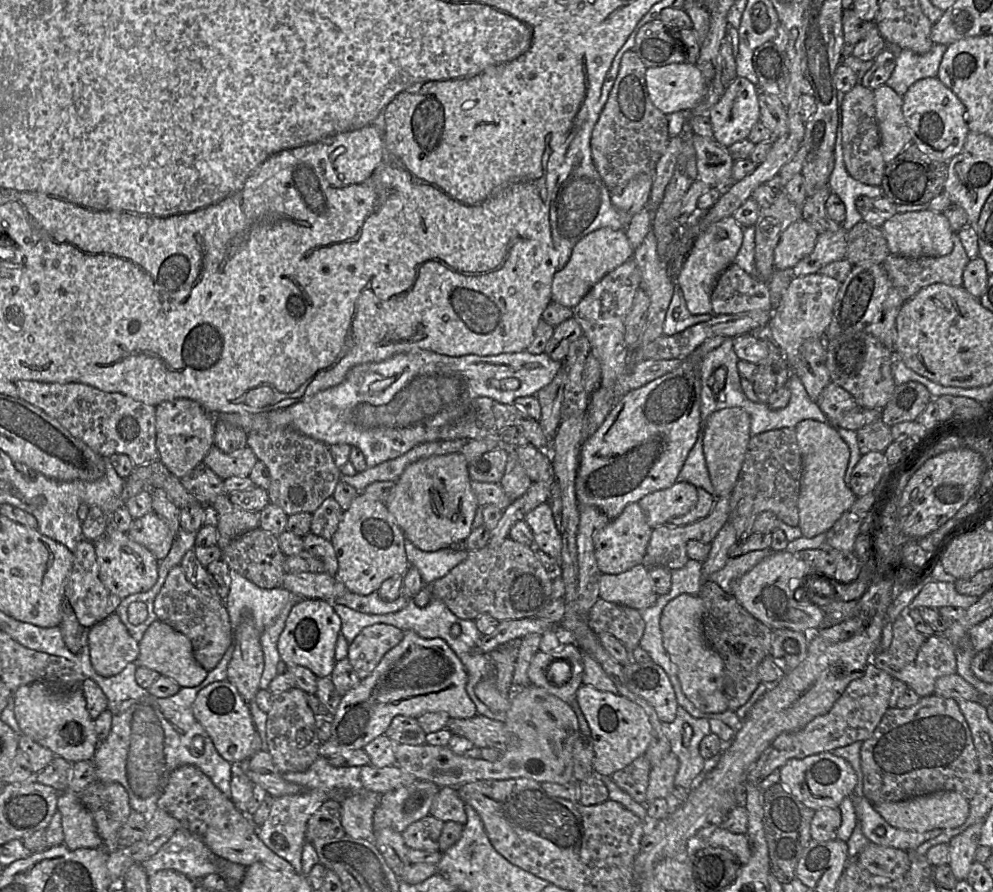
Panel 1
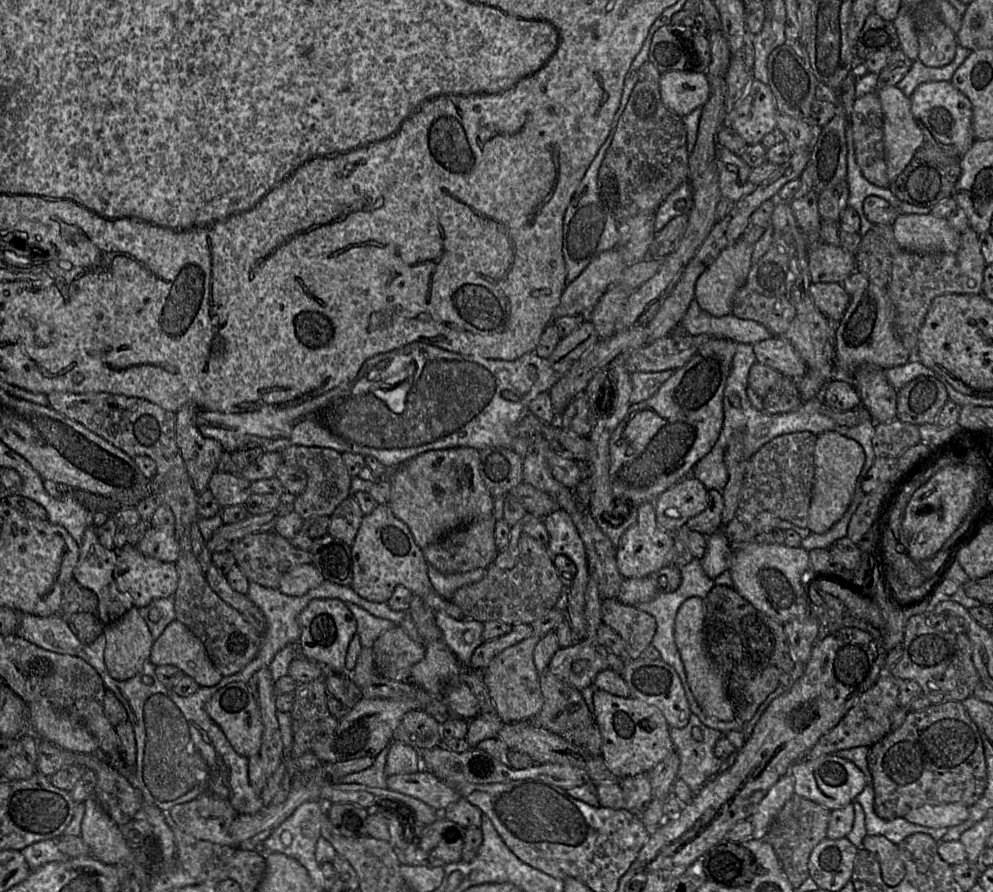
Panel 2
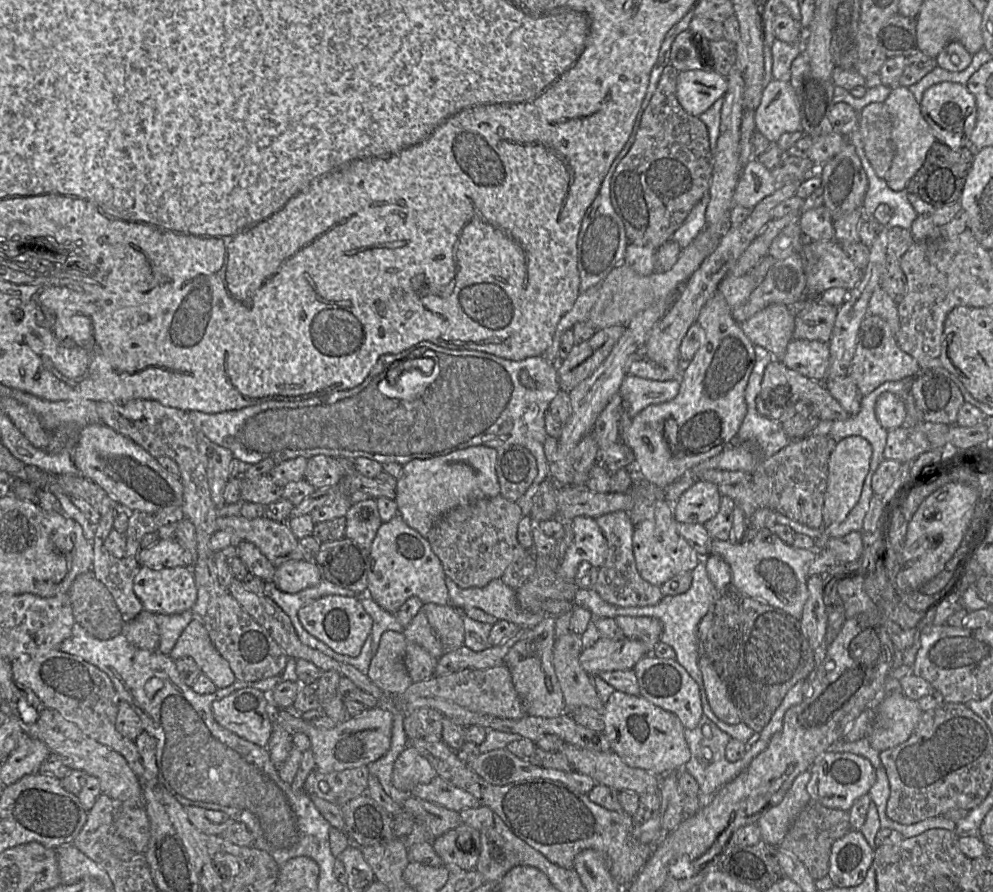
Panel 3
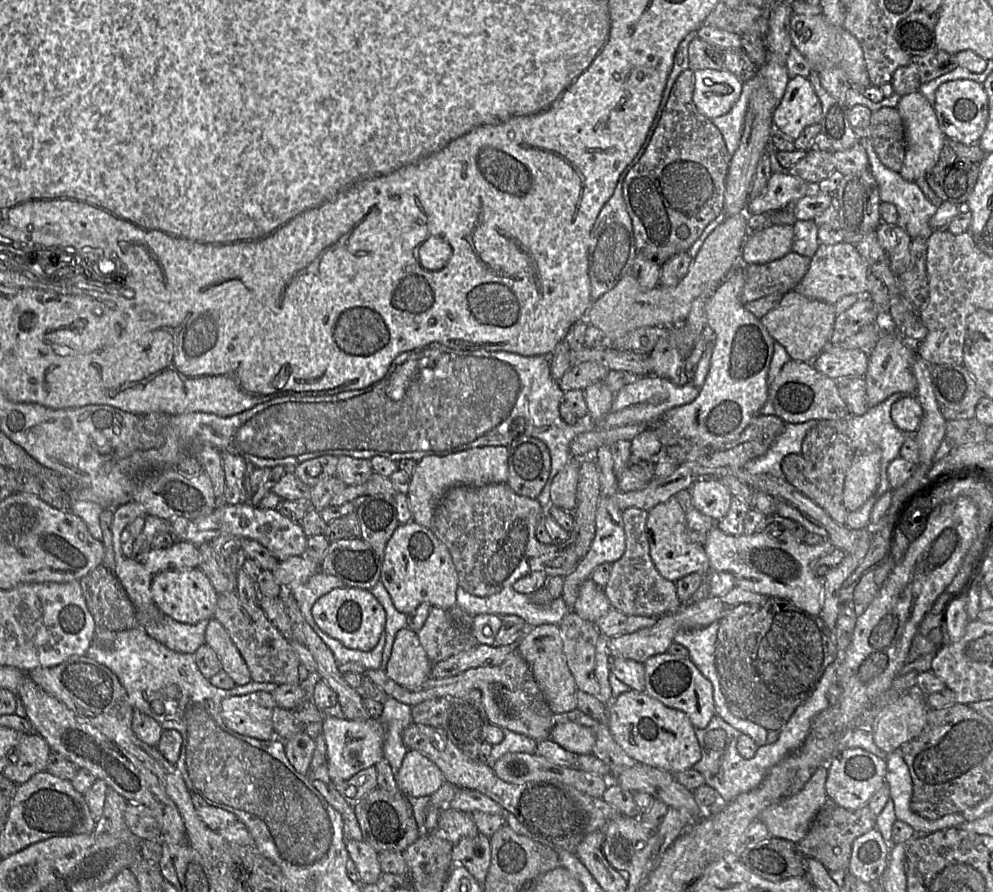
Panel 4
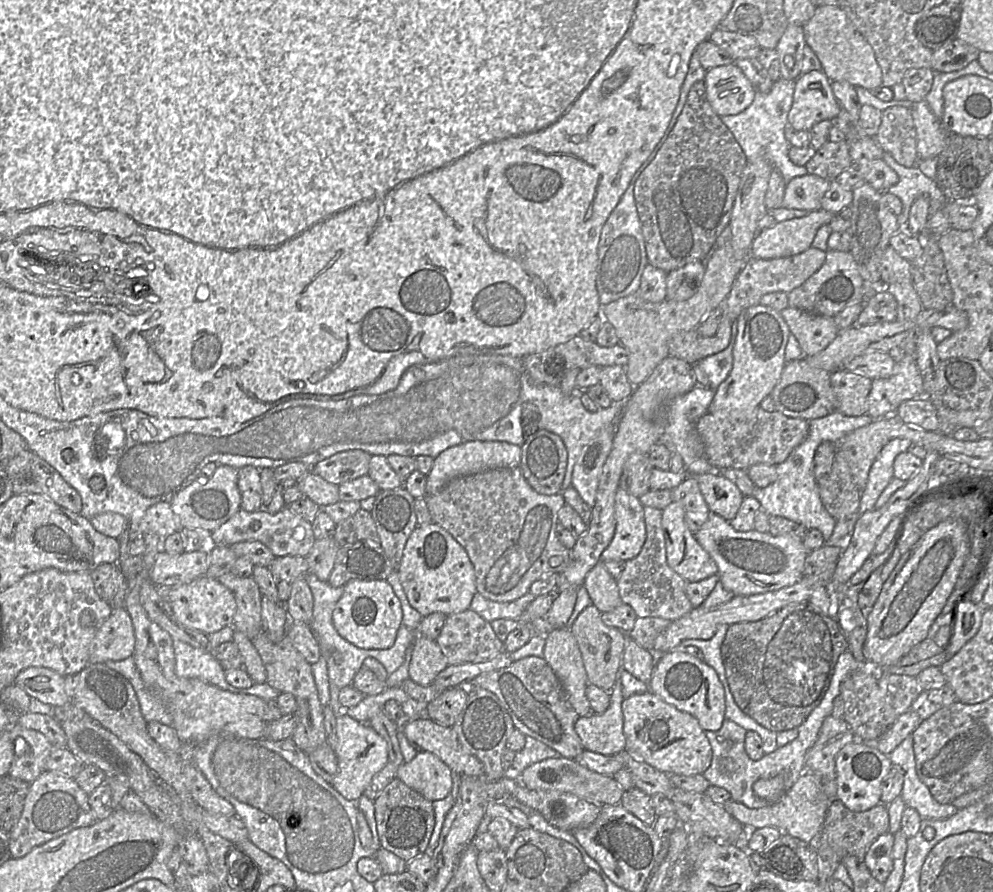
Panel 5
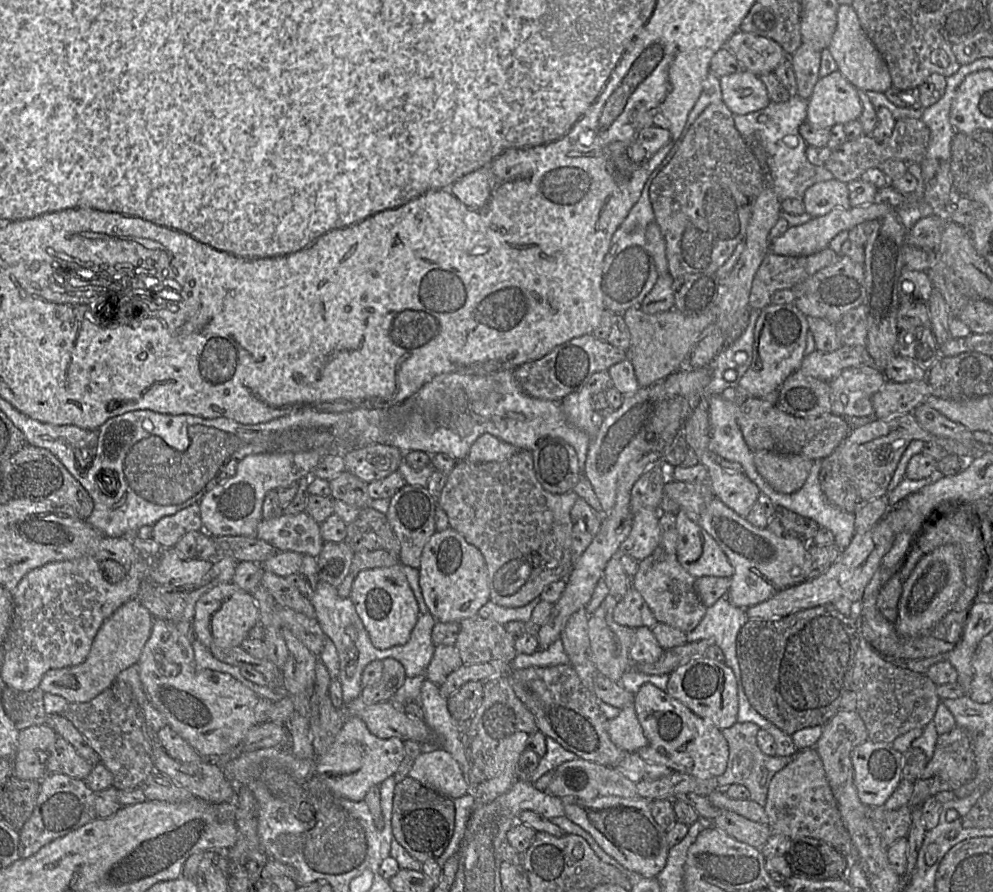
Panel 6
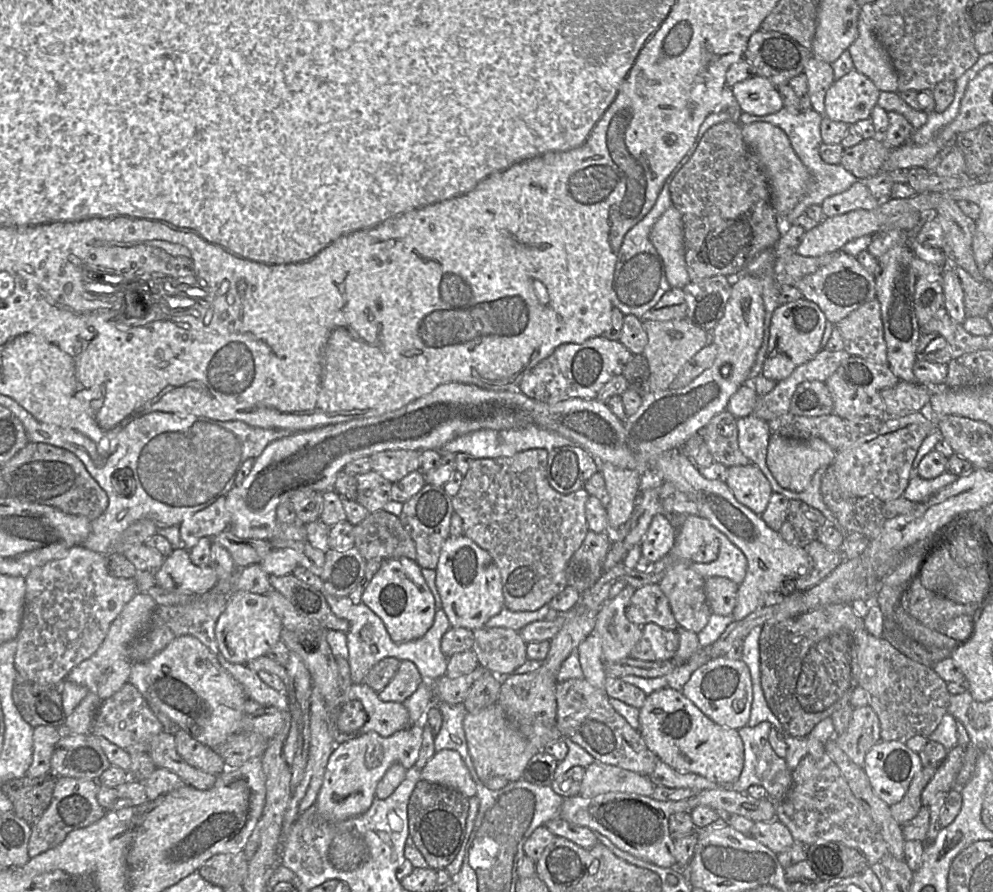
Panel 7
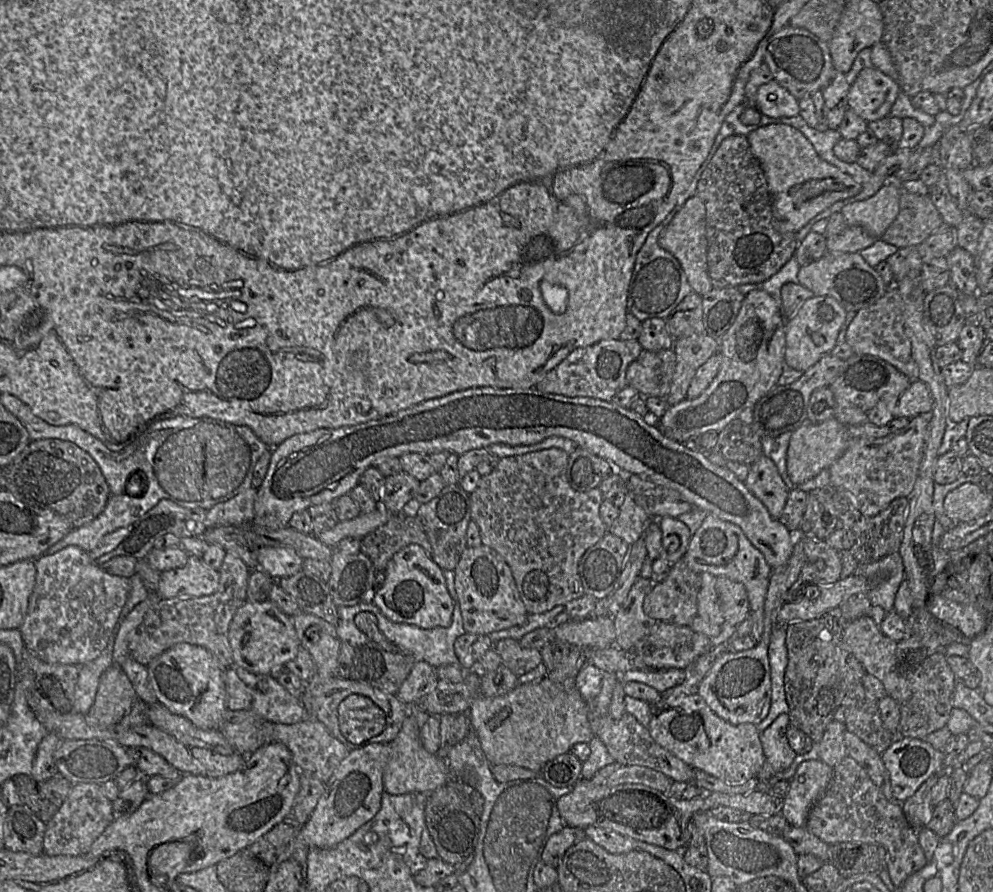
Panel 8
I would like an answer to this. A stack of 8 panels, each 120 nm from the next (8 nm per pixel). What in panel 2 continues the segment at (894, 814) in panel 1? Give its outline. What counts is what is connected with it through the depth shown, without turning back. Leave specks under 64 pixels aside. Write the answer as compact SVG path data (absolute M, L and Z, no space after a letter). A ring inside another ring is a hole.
M961 803L924 805L910 811L904 819L930 828L951 828L963 823L969 816L969 807Z

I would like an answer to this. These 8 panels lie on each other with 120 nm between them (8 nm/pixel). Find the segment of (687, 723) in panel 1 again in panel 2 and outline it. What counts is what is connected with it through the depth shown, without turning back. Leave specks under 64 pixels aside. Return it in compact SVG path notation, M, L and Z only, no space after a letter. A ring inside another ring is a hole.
M694 713L687 726L670 728L670 735L679 755L678 778L693 792L698 792L709 778L721 768L729 767L735 760L735 752L727 759L715 756L714 746L725 735L703 724ZM696 727L702 732L702 738L698 741L692 737L692 729Z

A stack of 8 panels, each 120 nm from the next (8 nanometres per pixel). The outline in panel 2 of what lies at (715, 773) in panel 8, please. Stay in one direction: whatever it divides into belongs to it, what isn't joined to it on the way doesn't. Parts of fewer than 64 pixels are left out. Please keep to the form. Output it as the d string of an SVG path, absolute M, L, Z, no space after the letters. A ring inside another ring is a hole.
M603 690L593 693L594 722L602 737L601 756L607 768L617 777L646 773L675 751L670 726L655 706L633 697L618 697Z

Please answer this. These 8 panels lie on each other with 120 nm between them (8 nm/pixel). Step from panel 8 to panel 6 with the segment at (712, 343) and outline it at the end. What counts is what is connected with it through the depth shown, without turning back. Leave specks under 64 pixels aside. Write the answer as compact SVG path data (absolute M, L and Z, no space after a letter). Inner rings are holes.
M630 308L623 313L630 332L630 347L627 358L631 361L640 387L649 387L680 370L701 333L715 323L714 314L689 317L676 309L666 312L647 314L640 308Z

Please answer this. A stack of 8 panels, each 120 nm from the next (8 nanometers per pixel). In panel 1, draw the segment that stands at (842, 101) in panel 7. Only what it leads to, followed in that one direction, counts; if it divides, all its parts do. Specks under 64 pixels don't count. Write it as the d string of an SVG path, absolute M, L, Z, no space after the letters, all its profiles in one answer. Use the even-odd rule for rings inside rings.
M743 77L726 88L707 117L717 143L728 147L747 139L752 127L760 122L759 93L757 85Z

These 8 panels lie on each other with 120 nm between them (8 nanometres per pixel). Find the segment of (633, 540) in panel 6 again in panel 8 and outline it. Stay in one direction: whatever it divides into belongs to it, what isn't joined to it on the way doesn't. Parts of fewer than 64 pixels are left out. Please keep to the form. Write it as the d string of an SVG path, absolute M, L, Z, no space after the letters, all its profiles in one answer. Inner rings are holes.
M661 517L658 524L662 531L662 547L658 558L675 564L684 557L693 534L678 518Z

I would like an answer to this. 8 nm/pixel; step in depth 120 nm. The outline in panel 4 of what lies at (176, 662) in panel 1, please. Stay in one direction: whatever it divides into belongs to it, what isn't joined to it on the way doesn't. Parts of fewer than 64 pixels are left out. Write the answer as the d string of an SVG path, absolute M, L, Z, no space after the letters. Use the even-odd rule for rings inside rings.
M211 618L207 623L205 644L216 652L221 661L222 671L231 677L236 686L252 681L242 655L226 629L216 619Z

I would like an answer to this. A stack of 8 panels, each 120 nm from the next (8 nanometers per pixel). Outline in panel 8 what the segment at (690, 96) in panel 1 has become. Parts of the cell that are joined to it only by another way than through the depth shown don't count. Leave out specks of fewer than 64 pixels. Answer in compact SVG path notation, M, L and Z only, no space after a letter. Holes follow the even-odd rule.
M775 80L759 86L751 104L761 114L776 119L799 116L800 112L798 99Z

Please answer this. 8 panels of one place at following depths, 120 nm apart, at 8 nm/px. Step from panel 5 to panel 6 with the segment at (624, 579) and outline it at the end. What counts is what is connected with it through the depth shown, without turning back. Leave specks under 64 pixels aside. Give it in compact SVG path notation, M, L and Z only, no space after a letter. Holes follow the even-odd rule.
M660 513L659 523L660 543L650 556L639 561L638 570L631 577L631 587L642 595L658 622L689 633L701 622L707 607L701 602L694 589L697 578L688 573L677 559L675 513Z

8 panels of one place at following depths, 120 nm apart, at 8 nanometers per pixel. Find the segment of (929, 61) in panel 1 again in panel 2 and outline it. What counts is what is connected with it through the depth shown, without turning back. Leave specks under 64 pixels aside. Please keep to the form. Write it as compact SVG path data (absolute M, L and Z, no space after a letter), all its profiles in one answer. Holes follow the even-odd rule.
M958 46L954 60L944 67L929 67L919 60L913 64L906 76L896 85L908 98L922 83L950 82L957 68L969 56L971 50Z

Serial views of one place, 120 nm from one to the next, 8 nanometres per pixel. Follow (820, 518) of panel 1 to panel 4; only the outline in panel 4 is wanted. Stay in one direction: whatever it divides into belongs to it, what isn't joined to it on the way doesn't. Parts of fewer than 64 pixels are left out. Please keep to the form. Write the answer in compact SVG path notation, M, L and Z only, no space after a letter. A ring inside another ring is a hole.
M880 450L856 453L846 473L843 503L849 512L858 509L876 491L880 475Z

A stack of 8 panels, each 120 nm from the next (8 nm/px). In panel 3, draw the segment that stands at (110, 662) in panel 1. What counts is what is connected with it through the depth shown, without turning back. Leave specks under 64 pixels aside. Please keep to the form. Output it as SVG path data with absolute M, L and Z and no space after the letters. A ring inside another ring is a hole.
M143 609L138 615L125 622L121 633L140 649L155 650L159 643L159 629L154 612Z

